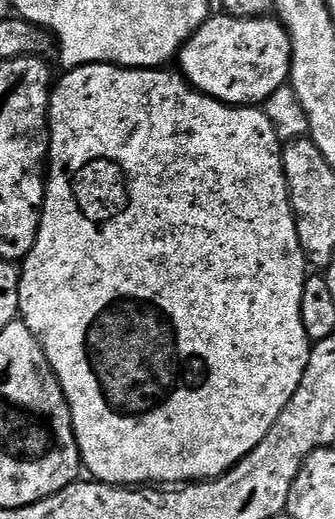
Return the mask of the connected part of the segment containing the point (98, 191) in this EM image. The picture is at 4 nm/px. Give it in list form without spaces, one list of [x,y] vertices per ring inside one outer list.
[[[83,65],[77,69],[67,70],[63,74],[64,78],[61,81],[59,78],[51,86],[48,98],[48,160],[44,208],[40,211],[40,230],[36,236],[36,245],[24,258],[20,271],[20,317],[26,323],[26,327],[30,327],[33,335],[40,340],[46,359],[60,380],[60,386],[72,412],[83,468],[89,478],[121,487],[176,487],[181,483],[210,481],[230,472],[243,457],[258,447],[258,443],[262,443],[262,439],[266,439],[266,435],[274,428],[276,420],[282,415],[290,399],[294,399],[294,391],[298,391],[306,375],[310,352],[306,327],[302,323],[302,295],[304,283],[310,276],[310,269],[305,262],[298,239],[296,217],[292,213],[292,198],[288,195],[288,184],[284,174],[284,151],[280,137],[274,131],[274,123],[270,123],[263,108],[223,105],[213,97],[207,97],[206,94],[193,89],[179,72],[167,73],[168,71],[164,67],[126,69],[119,65]]]

